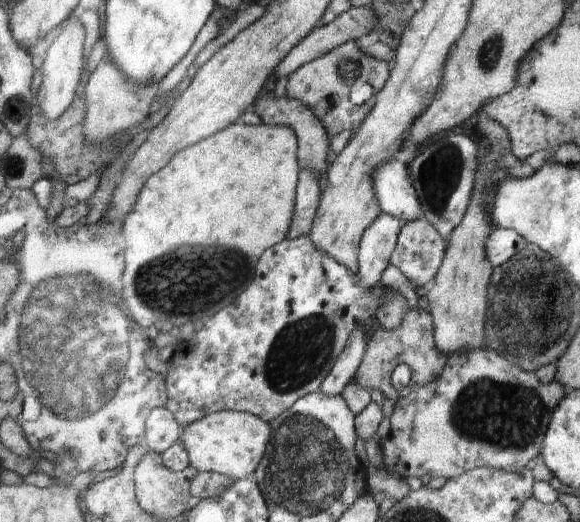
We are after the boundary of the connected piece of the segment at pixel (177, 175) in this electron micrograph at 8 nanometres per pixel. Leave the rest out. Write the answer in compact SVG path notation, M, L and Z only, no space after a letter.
M239 121L231 124L221 132L214 133L207 139L177 152L170 163L155 172L145 187L139 192L134 208L124 217L121 223L122 234L126 241L125 247L125 273L122 276L123 295L126 306L131 310L131 317L135 317L137 327L148 328L150 325L171 322L181 326L197 319L205 320L213 317L229 304L239 300L246 291L247 286L254 280L257 272L257 263L266 249L273 248L281 240L285 240L289 233L290 223L293 220L295 207L295 187L298 187L297 175L301 175L301 166L298 164L298 136L287 126L268 126L261 124L252 126Z

